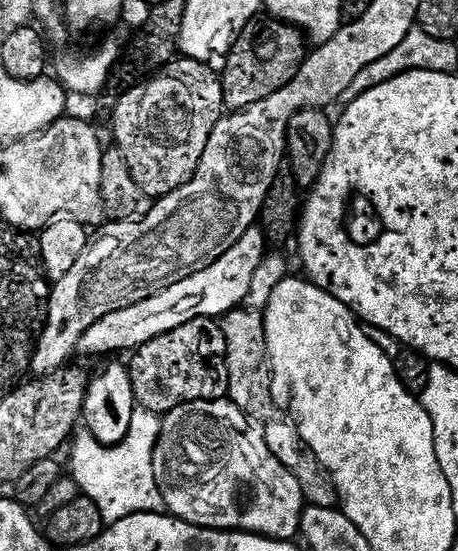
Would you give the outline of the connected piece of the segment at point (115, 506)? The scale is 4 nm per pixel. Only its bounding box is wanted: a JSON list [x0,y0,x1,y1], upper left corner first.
[69,407,166,525]

